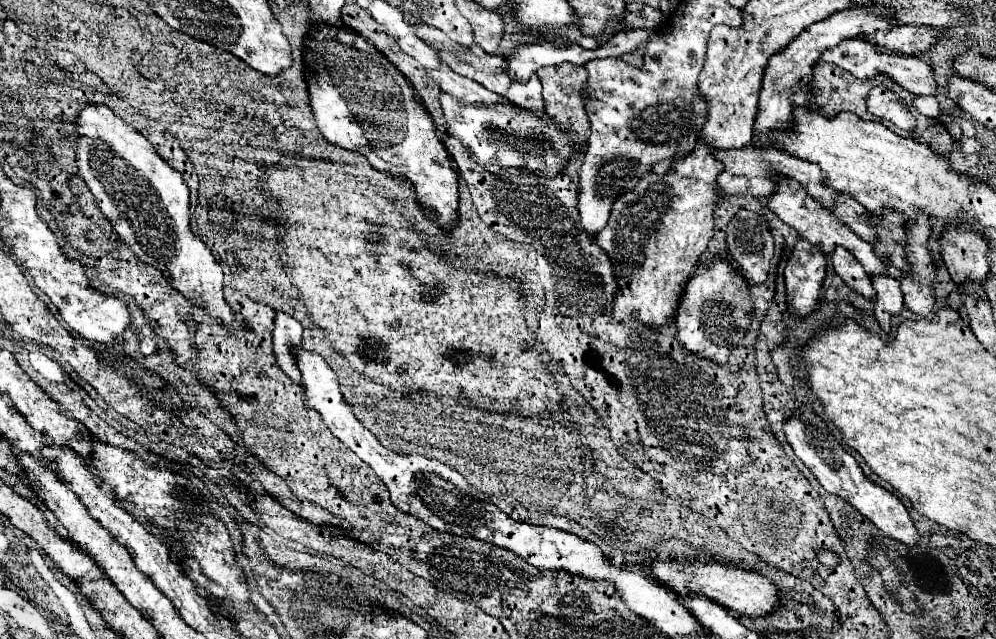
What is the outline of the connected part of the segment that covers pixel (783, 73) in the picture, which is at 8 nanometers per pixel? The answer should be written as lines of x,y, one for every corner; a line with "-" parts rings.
866,9
838,11
830,17
826,17
824,21
810,25
784,51
770,57
770,61
766,65
766,73
764,73
764,85
762,85
762,91
760,91
760,111
758,111
758,117
756,117
756,123
754,123
754,133
756,133
760,145
774,147
772,141
768,139
768,133
774,131
774,129
786,129
790,125
792,105
808,105
806,83
812,81
812,67
816,65
816,57
820,57
820,53
824,49
836,47
842,39
866,35
866,33
872,33
876,29
888,31
894,23
888,21
888,19
882,19
880,15
882,13
868,13

